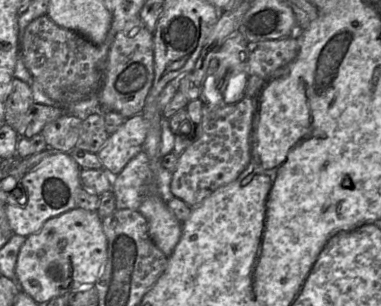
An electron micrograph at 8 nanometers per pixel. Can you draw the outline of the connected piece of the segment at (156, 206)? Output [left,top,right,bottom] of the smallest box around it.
[138,193,183,257]

